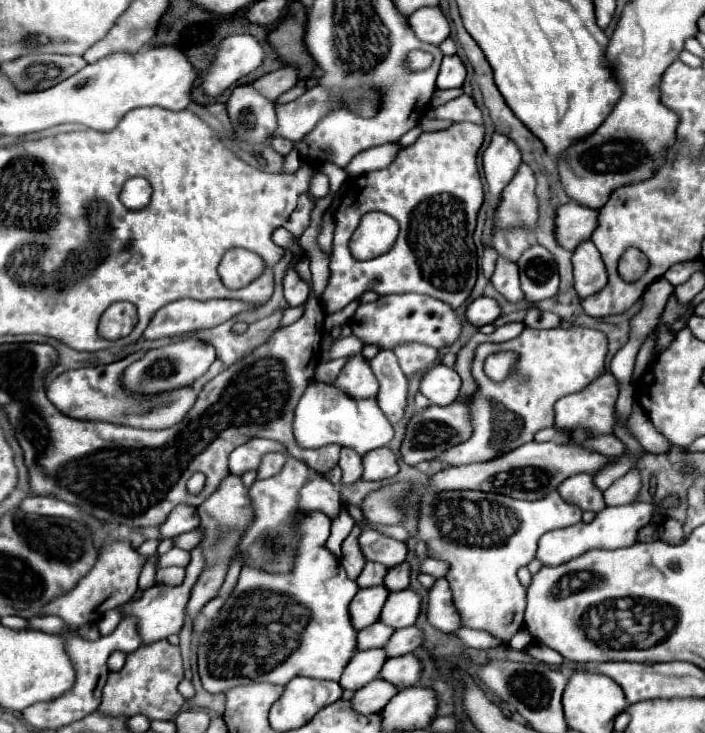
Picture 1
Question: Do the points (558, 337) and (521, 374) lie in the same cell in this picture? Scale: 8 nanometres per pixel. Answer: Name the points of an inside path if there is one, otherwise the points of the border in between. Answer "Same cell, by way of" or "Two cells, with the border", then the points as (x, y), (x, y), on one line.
Same cell, by way of (550, 348)

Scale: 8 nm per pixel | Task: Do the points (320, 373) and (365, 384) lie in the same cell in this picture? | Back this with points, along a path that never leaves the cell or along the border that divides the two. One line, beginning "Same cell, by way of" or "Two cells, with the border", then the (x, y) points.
Two cells, with the border (331, 383), (343, 371), (343, 368), (349, 361), (349, 357)

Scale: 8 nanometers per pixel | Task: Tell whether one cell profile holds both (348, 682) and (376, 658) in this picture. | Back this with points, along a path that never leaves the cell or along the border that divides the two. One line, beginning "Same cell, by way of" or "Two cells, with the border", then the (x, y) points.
Same cell, by way of (355, 670)

